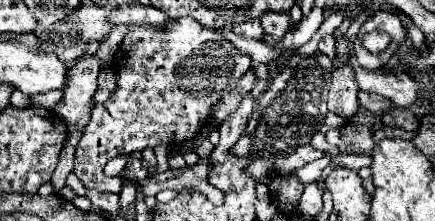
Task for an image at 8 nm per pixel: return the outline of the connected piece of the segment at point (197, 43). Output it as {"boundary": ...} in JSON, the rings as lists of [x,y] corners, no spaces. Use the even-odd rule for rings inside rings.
{"boundary":[[[181,17],[169,21],[165,29],[131,27],[117,53],[113,55],[111,67],[117,75],[117,87],[103,105],[93,107],[91,121],[85,127],[85,133],[75,149],[73,173],[87,189],[119,194],[123,179],[118,176],[103,176],[105,163],[119,155],[131,155],[135,151],[155,149],[159,145],[179,147],[185,141],[195,139],[199,135],[199,129],[205,125],[205,119],[209,119],[217,101],[225,97],[251,67],[251,59],[241,51],[233,49],[233,45],[223,39],[221,33],[203,27],[193,17]]]}

